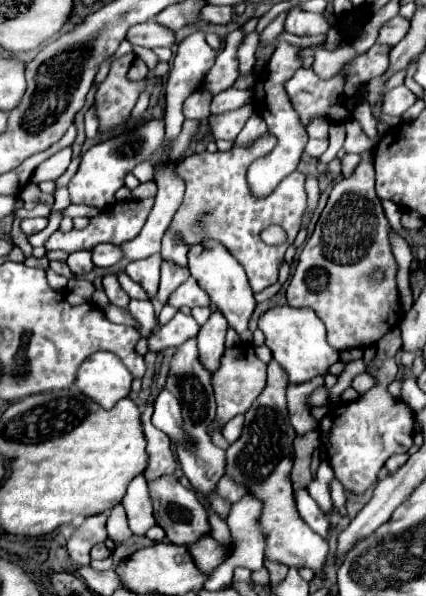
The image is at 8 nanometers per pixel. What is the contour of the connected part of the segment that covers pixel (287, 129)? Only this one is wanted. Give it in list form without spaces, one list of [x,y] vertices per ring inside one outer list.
[[[279,42],[275,52],[271,54],[271,60],[267,62],[265,70],[261,72],[261,76],[257,78],[255,88],[253,88],[253,96],[255,96],[255,106],[253,108],[263,116],[263,120],[269,126],[269,132],[277,136],[277,146],[267,156],[257,158],[247,170],[249,190],[255,198],[269,196],[273,192],[273,188],[297,168],[297,164],[301,160],[301,154],[305,150],[305,144],[307,144],[307,130],[301,124],[301,118],[297,116],[297,110],[293,108],[293,104],[291,104],[291,100],[289,100],[289,96],[283,88],[283,84],[293,76],[293,72],[297,72],[303,66],[303,60],[299,58],[299,52],[301,52],[301,48],[297,48],[295,44]]]

